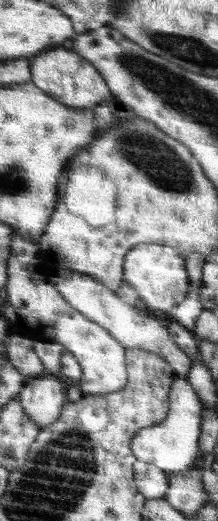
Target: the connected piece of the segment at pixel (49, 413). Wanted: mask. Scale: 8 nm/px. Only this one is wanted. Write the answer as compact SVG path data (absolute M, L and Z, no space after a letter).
M48 372L42 378L28 382L20 393L27 413L46 427L59 422L68 401L67 386L62 381L63 374Z

